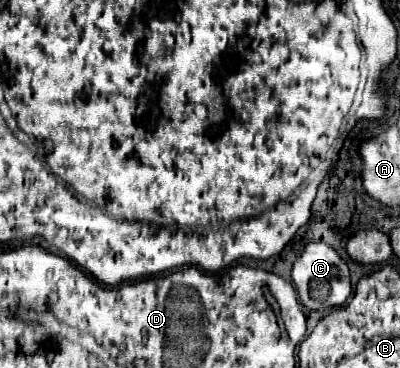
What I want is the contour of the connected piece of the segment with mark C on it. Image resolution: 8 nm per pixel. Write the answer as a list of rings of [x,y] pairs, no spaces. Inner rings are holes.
[[[312,242],[308,244],[302,254],[298,256],[298,260],[292,266],[292,284],[298,290],[298,296],[302,300],[302,304],[310,310],[326,310],[326,308],[340,308],[350,292],[350,272],[348,272],[348,264],[338,256],[338,252],[334,248],[330,248],[324,242]]]

